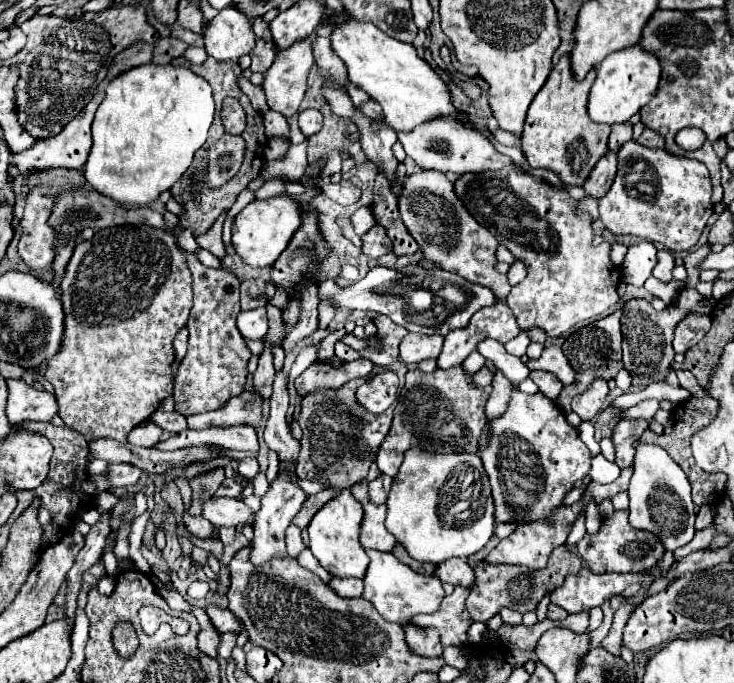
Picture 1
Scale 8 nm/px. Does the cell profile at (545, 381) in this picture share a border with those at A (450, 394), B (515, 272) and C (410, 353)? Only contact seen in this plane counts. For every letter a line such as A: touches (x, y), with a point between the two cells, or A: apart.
A: apart
B: apart
C: apart

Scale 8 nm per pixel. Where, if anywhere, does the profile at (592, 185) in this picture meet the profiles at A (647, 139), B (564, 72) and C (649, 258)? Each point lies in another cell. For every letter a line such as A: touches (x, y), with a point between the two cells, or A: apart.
A: apart
B: touches (593, 167)
C: apart

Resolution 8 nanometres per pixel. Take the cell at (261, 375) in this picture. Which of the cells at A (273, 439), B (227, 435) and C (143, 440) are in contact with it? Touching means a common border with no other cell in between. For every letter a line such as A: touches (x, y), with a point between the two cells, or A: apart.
A: touches (272, 383)
B: apart
C: apart

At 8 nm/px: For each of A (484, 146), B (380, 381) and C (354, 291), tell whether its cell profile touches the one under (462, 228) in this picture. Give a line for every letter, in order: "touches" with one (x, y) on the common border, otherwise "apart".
A: touches (435, 170)
B: apart
C: touches (468, 281)

